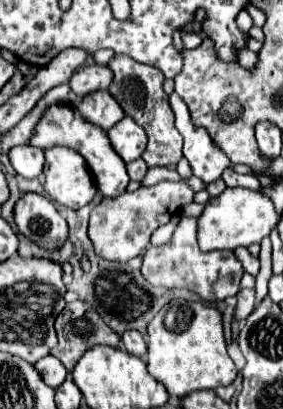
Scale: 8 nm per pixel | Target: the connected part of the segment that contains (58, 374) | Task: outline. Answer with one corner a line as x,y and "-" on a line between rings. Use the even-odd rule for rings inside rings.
54,355
42,357
34,367
36,367
38,373
42,375
44,383
48,383
48,385
54,387
54,389
60,387
60,385
64,383
64,379
66,379
66,369
64,369
64,365
62,365

